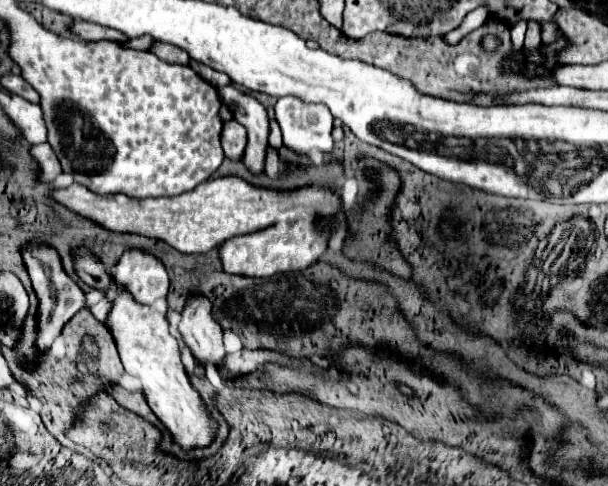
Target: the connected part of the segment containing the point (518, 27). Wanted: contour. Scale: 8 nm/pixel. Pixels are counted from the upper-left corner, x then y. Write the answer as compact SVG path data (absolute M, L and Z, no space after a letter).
M520 20L512 27L510 35L512 35L512 45L514 45L514 51L519 51L524 45L526 33L526 21Z

